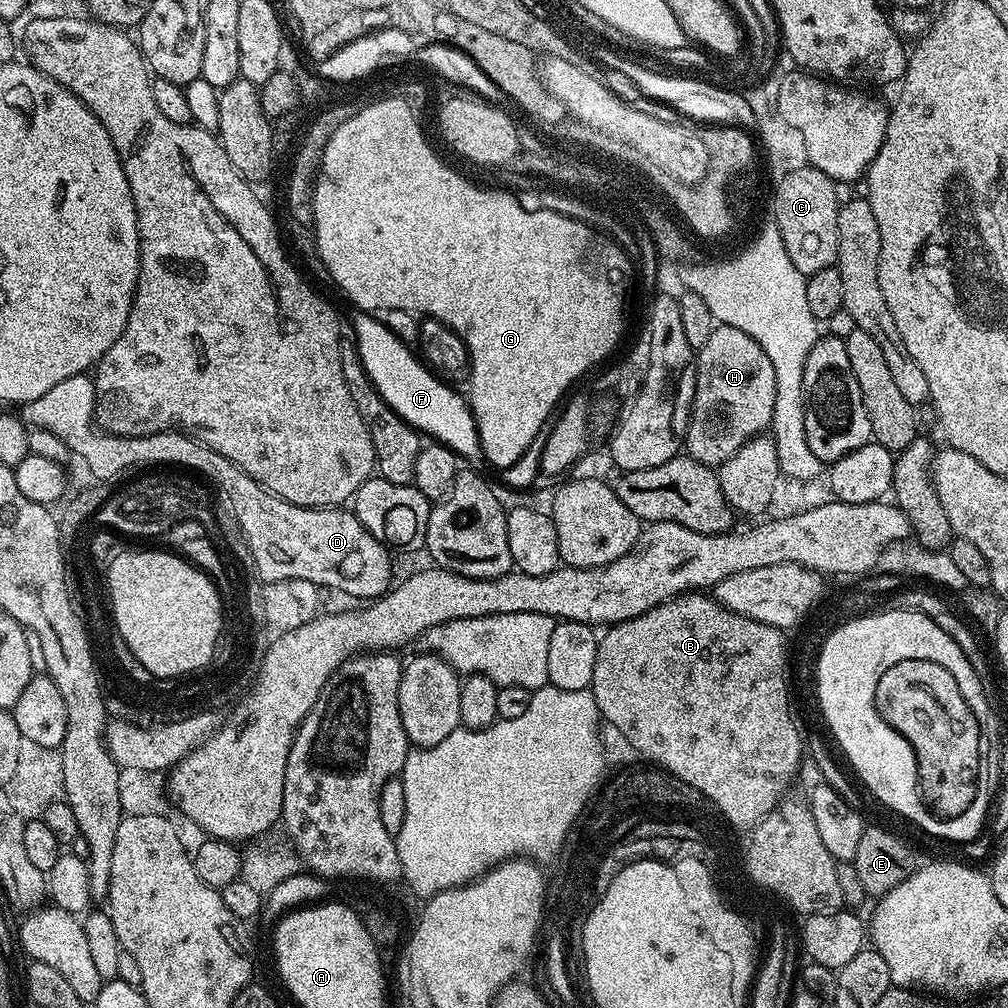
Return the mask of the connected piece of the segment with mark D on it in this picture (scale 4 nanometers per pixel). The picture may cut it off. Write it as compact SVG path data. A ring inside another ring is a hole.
M85 374L83 376L75 376L74 378L66 378L62 382L58 382L58 386L54 386L50 390L46 390L46 394L42 394L42 398L34 398L34 402L29 404L19 405L18 415L20 421L28 425L29 429L41 428L56 434L58 438L62 440L68 447L73 457L80 456L80 460L85 464L86 467L92 471L91 479L96 482L112 482L115 476L123 474L127 468L136 468L139 464L177 464L180 468L189 468L192 472L201 472L204 476L209 476L210 479L216 483L218 491L224 495L224 504L232 511L232 516L236 519L238 532L245 535L247 538L252 540L252 549L256 553L257 565L260 565L258 574L262 579L269 579L271 577L282 577L282 576L297 576L299 580L307 581L309 585L315 586L315 584L321 584L324 588L333 588L336 592L345 592L348 596L361 596L361 601L368 602L373 598L384 595L385 592L389 591L393 587L394 579L392 580L392 560L389 549L385 545L381 544L380 541L374 538L374 534L370 534L370 530L366 530L366 526L362 526L362 522L358 522L355 512L349 510L344 506L333 506L330 508L307 508L306 506L298 506L297 504L291 504L286 502L282 498L278 498L273 492L268 492L260 485L254 478L250 478L248 473L243 472L237 464L230 462L230 458L226 458L222 454L218 454L214 450L210 450L206 445L200 443L198 440L192 439L191 436L185 436L183 432L155 432L149 436L116 436L112 432L106 432L96 422L96 382L91 375Z

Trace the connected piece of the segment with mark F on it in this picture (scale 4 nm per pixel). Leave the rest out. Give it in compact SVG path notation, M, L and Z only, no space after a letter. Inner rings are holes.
M360 312L356 315L352 330L354 339L364 368L380 396L418 432L447 445L466 464L468 462L471 469L483 469L486 464L484 451L481 450L476 420L467 399L436 376L418 356L416 358L386 325L378 321L380 319L371 313Z

